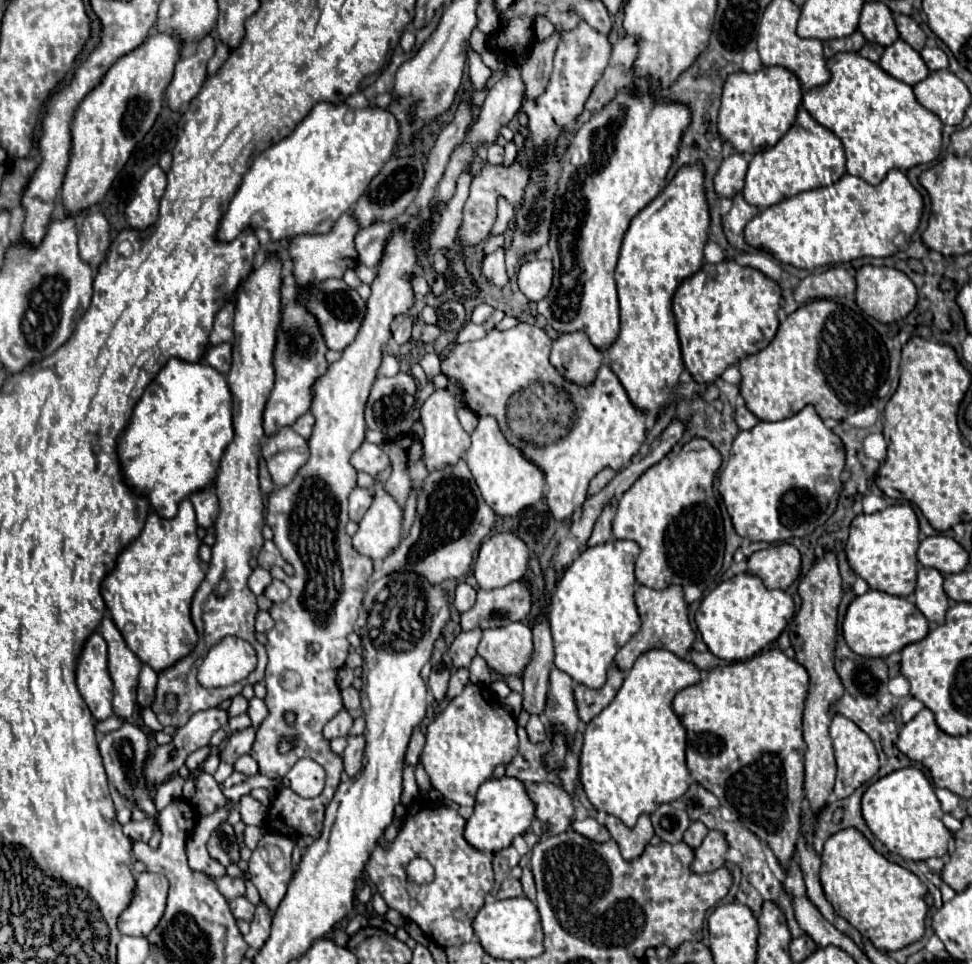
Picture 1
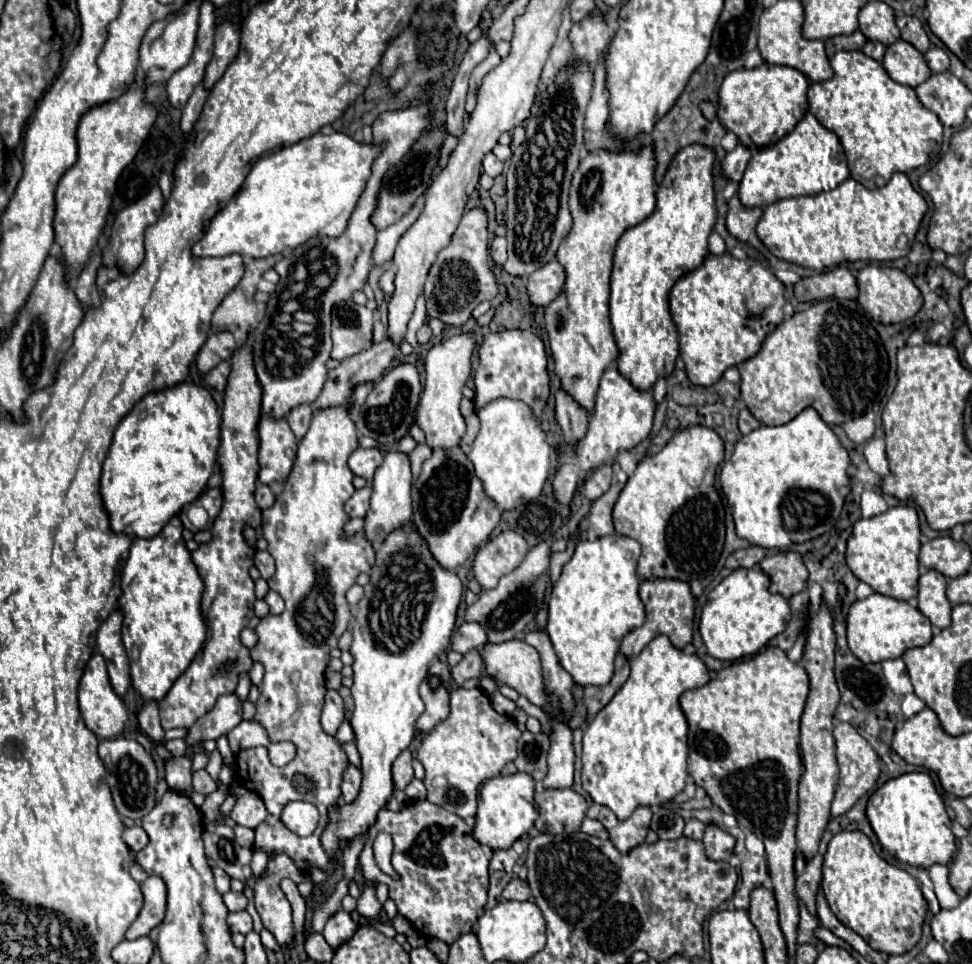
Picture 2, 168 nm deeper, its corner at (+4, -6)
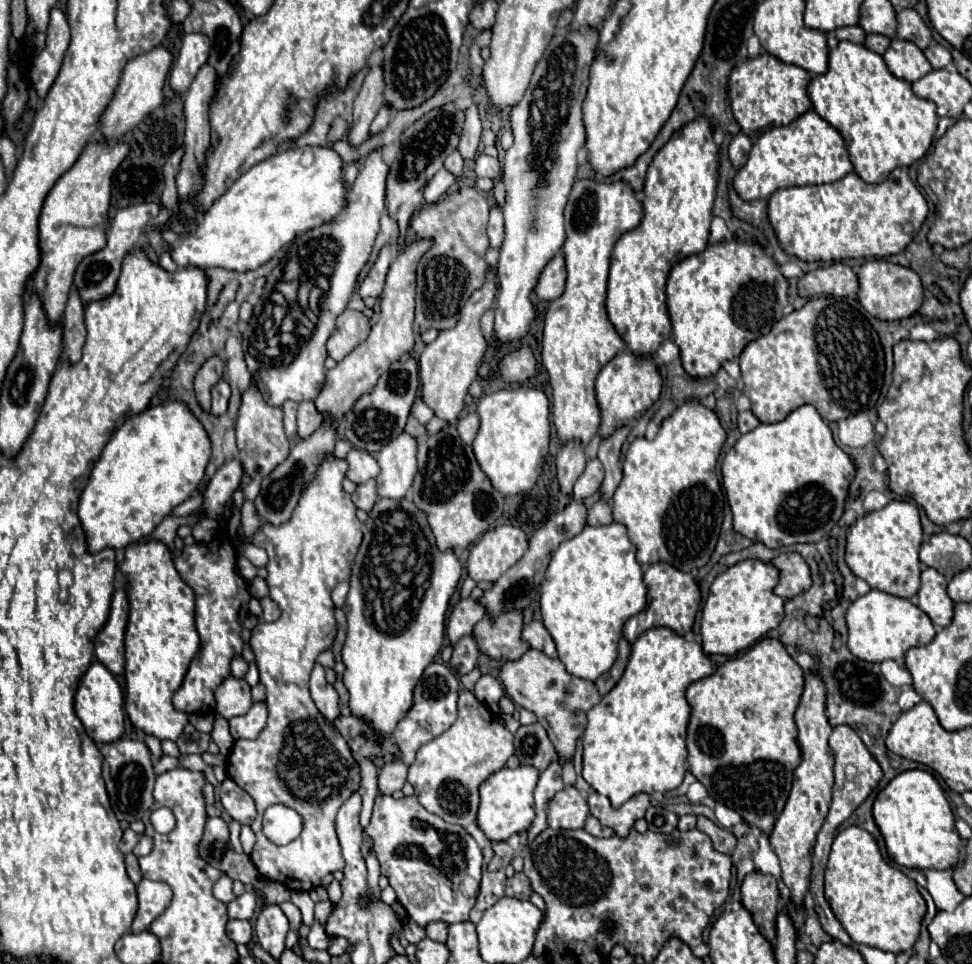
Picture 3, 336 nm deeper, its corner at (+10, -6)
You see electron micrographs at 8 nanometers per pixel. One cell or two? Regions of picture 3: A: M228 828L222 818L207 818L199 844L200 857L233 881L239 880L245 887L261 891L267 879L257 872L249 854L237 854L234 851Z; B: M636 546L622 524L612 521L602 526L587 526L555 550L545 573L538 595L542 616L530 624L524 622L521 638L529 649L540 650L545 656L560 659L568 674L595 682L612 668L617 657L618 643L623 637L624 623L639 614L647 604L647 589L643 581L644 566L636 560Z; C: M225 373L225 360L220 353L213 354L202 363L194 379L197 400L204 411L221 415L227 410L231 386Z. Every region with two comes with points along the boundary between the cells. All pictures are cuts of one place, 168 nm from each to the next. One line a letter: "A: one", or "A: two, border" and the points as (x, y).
A: one
B: two, border (539, 617), (539, 620), (554, 642), (557, 658)
C: two, border (224, 376), (210, 389), (211, 410)

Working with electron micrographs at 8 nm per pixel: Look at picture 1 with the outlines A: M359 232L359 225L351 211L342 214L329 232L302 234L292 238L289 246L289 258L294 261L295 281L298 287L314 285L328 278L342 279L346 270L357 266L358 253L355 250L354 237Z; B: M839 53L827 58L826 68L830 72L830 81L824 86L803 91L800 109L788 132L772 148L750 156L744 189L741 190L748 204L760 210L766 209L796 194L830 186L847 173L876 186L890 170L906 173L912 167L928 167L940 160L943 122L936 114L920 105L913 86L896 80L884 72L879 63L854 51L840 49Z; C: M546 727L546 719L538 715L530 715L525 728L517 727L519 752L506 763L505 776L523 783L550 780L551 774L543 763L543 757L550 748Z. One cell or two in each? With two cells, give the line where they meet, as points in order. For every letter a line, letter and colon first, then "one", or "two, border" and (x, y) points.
A: one
B: two, border (801, 105), (814, 120), (827, 127), (841, 142), (844, 150), (844, 165), (847, 172)
C: two, border (525, 728), (527, 737), (531, 741), (547, 740)

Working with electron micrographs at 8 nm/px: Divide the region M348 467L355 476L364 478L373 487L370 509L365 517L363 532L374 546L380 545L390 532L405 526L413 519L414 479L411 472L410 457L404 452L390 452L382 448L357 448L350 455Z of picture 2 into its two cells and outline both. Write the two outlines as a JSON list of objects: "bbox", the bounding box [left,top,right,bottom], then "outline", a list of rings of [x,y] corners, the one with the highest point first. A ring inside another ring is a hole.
[{"bbox":[348,448,383,483],"outline":[[[357,448],[357,450],[350,455],[348,460],[348,467],[355,476],[364,478],[366,482],[371,483],[378,467],[383,462],[382,448]]]},{"bbox":[363,450,414,546],"outline":[[[384,450],[382,465],[376,470],[370,485],[373,487],[373,493],[370,499],[370,509],[365,517],[363,532],[366,539],[377,546],[386,539],[390,532],[405,526],[413,519],[414,479],[409,455],[404,452]]]}]

